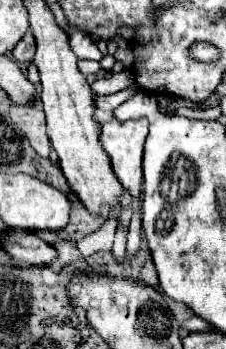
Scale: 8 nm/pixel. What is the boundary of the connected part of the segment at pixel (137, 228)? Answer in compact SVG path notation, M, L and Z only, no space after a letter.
M145 118L141 120L127 120L127 122L119 122L119 120L109 120L107 124L103 124L103 134L101 134L101 144L105 148L105 152L111 158L111 166L113 172L117 174L119 182L123 184L123 188L127 188L132 196L132 218L127 234L126 252L133 256L140 248L141 243L141 204L139 204L139 196L141 196L141 160L143 160L143 144L147 140L147 132L149 132L149 122Z

